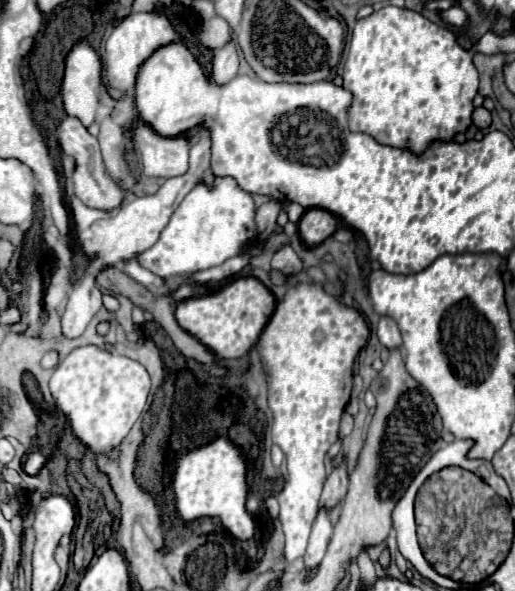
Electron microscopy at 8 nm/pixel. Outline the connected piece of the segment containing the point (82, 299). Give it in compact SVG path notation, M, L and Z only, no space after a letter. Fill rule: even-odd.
M87 274L87 276L73 288L73 292L71 292L71 296L69 296L67 310L65 310L63 318L61 318L61 330L63 330L63 334L65 334L67 338L79 338L79 336L85 332L87 324L93 320L93 316L95 316L101 308L103 308L103 292L101 292L101 288L99 288L99 284L97 284L97 274Z

